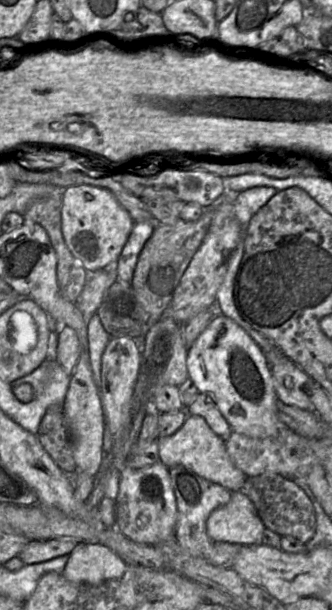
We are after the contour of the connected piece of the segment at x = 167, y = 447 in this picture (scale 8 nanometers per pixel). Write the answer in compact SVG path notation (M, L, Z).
M188 415L184 424L173 435L158 438L159 460L167 467L182 465L199 476L217 483L231 493L242 489L246 476L230 459L225 441L199 415Z

